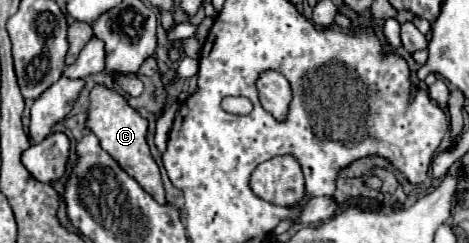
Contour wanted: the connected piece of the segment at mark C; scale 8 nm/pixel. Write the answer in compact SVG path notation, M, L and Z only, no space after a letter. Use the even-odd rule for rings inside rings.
M106 86L92 88L86 128L98 136L100 146L120 164L120 168L128 176L132 176L158 204L166 204L164 188L162 188L162 180L160 180L160 170L158 170L158 164L152 160L148 144L146 144L148 122L116 90L110 90Z

